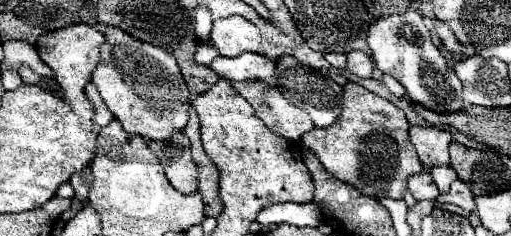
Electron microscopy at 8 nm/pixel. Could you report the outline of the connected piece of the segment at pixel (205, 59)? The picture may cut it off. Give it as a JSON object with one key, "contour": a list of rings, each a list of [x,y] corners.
{"contour":[[[206,43],[202,47],[198,47],[196,55],[194,55],[202,65],[210,65],[214,61],[214,57],[218,57],[218,49],[214,49],[212,43]]]}

